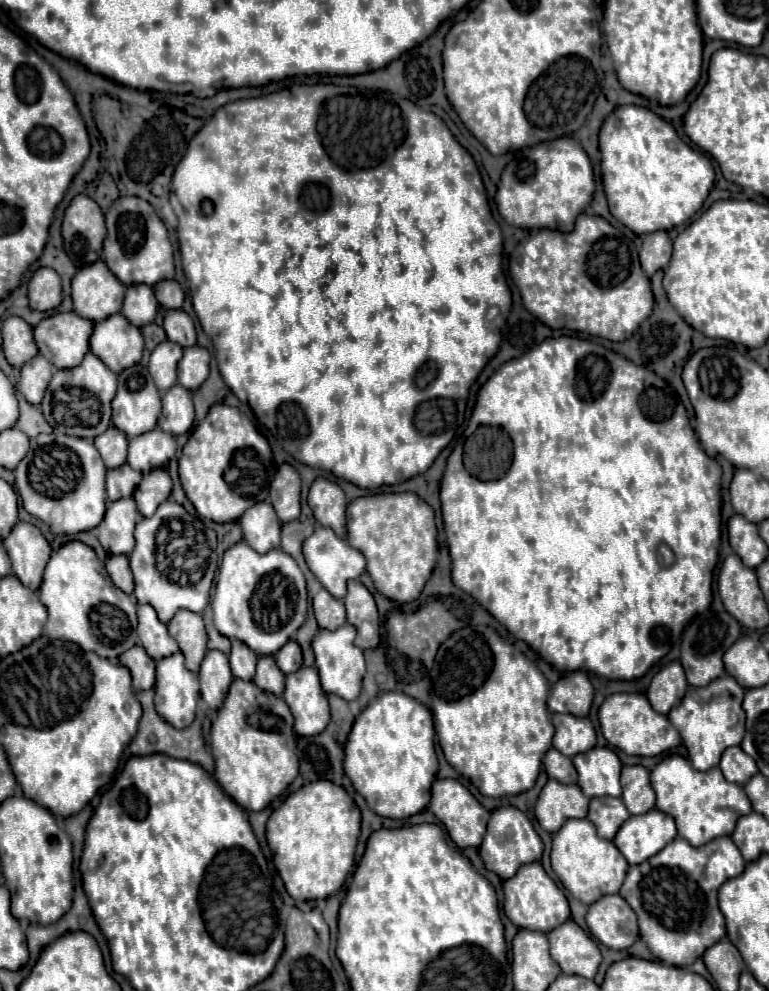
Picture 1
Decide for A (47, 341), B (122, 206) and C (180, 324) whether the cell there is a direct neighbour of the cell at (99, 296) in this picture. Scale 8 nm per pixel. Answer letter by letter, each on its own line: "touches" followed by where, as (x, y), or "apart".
A: touches (82, 316)
B: touches (112, 272)
C: apart

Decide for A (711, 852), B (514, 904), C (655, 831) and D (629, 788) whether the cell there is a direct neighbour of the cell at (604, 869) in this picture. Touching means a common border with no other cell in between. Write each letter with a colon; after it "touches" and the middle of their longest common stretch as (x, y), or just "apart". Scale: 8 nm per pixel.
A: touches (623, 879)
B: touches (561, 887)
C: touches (620, 852)
D: apart

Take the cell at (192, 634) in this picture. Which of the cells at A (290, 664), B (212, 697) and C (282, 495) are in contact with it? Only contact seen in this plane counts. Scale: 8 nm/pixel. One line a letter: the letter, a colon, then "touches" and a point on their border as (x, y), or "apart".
A: apart
B: touches (202, 660)
C: apart

